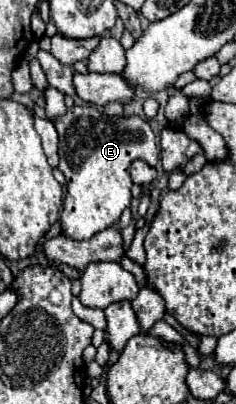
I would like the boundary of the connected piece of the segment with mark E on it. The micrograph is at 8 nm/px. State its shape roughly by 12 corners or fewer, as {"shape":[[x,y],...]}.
{"shape":[[94,105],[52,119],[62,235],[90,239],[130,207],[128,167],[159,161],[146,119]]}

